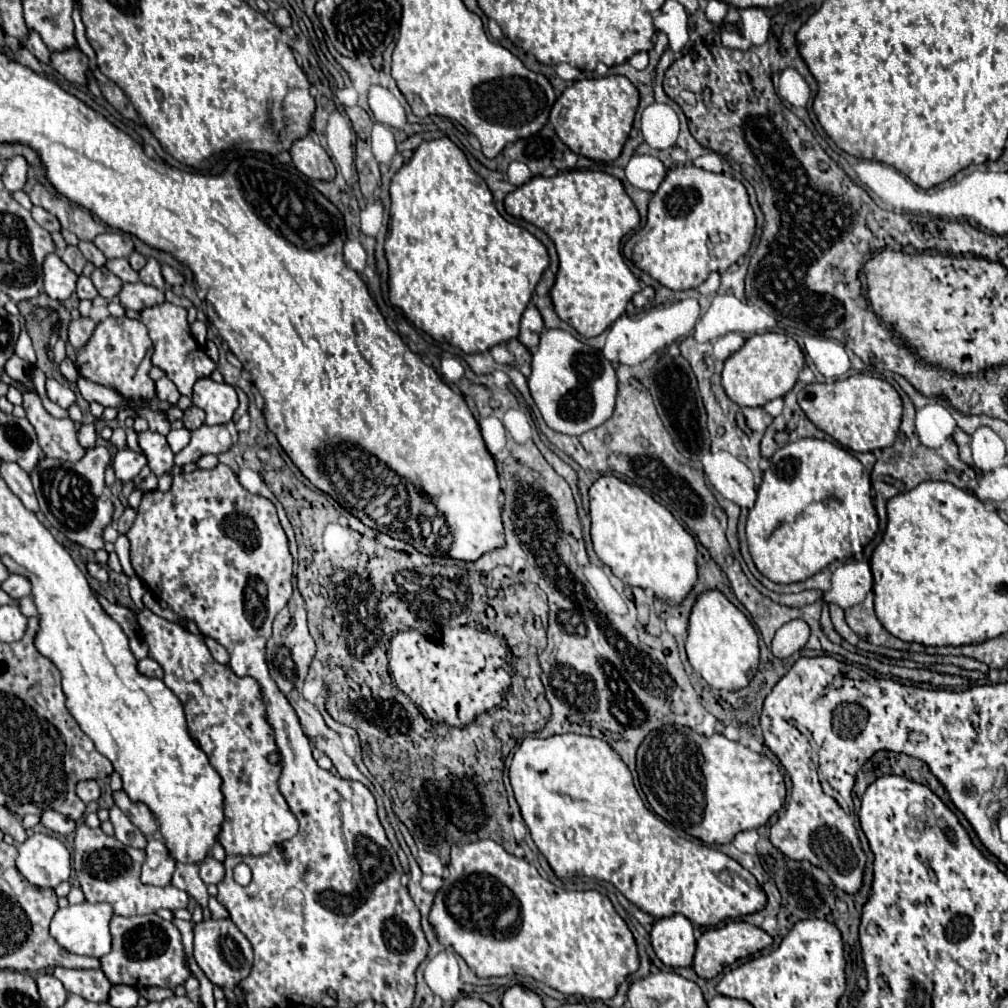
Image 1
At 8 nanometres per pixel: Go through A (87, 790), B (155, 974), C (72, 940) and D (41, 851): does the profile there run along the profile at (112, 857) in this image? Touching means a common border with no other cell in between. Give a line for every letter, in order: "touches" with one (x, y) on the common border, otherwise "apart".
A: apart
B: touches (133, 915)
C: touches (101, 901)
D: touches (71, 860)

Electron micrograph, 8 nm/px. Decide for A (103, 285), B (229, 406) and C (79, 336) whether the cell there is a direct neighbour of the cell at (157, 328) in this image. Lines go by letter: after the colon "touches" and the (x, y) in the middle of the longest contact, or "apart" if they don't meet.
A: apart
B: touches (195, 381)
C: apart

